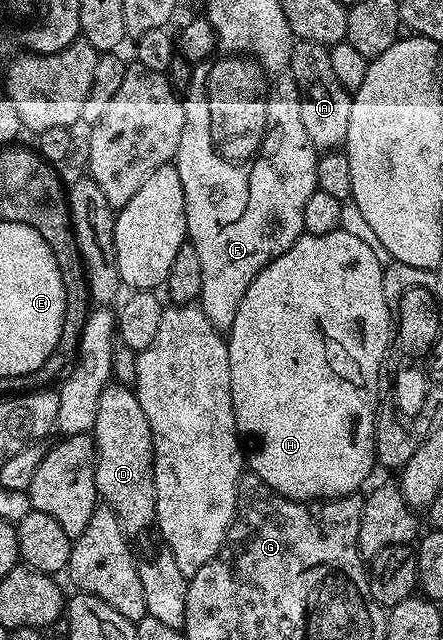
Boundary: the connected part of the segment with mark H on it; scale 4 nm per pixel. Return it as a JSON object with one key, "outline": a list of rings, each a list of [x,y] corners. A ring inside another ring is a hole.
{"outline":[[[343,228],[325,235],[306,234],[296,239],[289,251],[270,261],[257,275],[257,279],[249,283],[249,291],[245,291],[241,307],[237,307],[237,319],[233,319],[233,327],[226,334],[233,415],[240,438],[245,442],[246,464],[250,472],[256,473],[270,489],[277,491],[282,497],[288,497],[290,501],[326,501],[358,494],[359,488],[366,483],[371,468],[376,468],[375,422],[381,405],[377,400],[377,393],[375,397],[375,388],[379,385],[379,372],[383,369],[387,348],[393,345],[393,318],[383,290],[384,268],[368,244],[347,234]]]}

